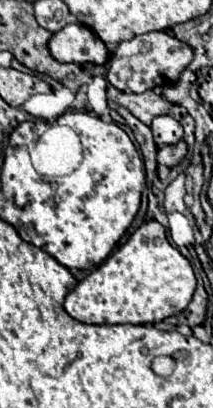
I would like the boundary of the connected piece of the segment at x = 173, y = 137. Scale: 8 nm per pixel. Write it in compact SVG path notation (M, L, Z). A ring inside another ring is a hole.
M159 115L155 117L155 121L151 123L151 131L153 131L153 139L155 143L161 145L171 145L183 139L183 127L177 119L169 117L169 115Z

